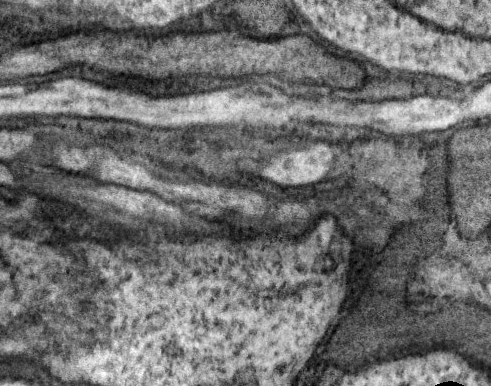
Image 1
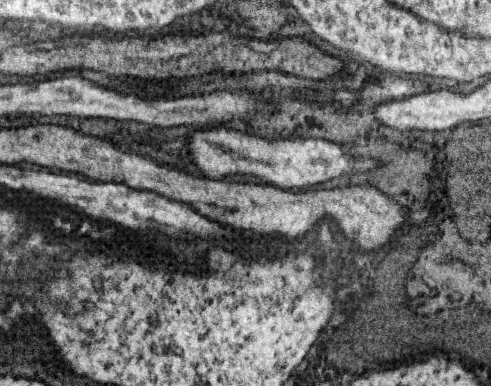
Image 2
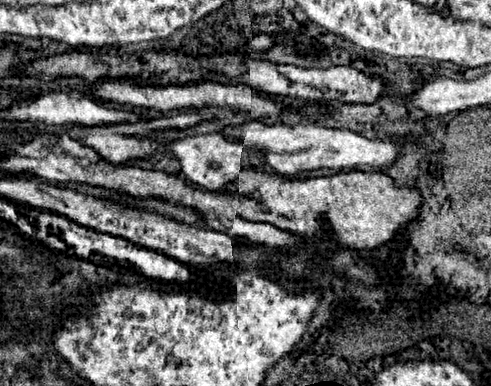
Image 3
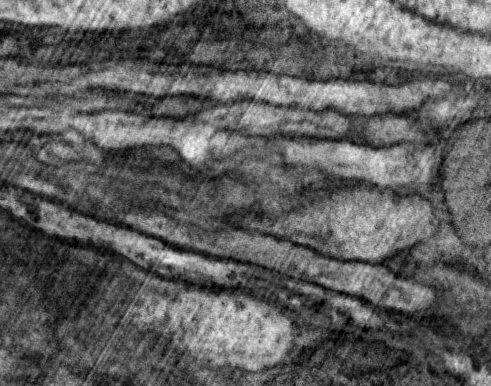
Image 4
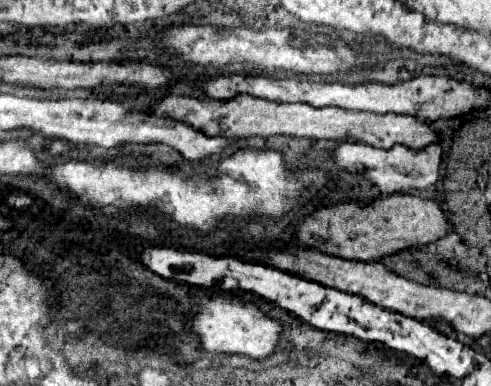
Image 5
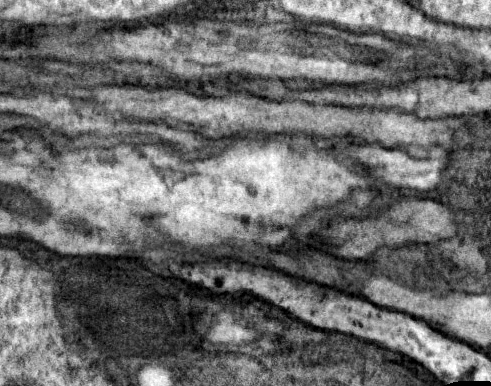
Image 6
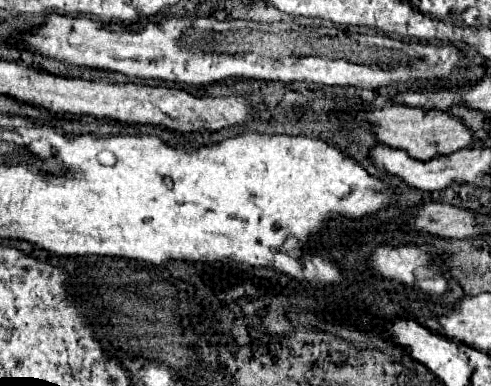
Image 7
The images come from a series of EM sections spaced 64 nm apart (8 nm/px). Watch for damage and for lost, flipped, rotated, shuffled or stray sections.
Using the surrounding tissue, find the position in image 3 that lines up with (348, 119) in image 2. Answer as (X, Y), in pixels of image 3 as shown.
(348, 106)

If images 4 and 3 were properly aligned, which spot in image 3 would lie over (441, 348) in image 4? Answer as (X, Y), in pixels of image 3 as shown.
(441, 335)

